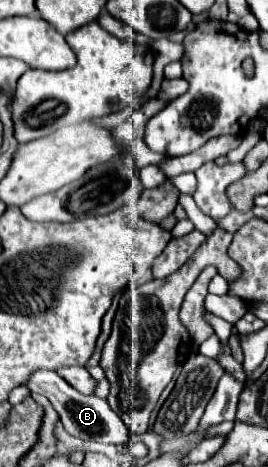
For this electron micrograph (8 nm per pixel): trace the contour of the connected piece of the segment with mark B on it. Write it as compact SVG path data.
M39 370L35 372L25 386L33 392L33 394L43 394L51 400L51 404L55 406L55 410L61 416L61 422L65 426L65 430L71 436L77 436L81 440L95 440L95 442L103 442L103 444L123 444L121 440L125 440L125 424L121 422L121 418L111 410L111 406L107 404L105 398L99 396L85 396L81 392L77 392L65 378L61 378L57 372L49 372L49 370Z

